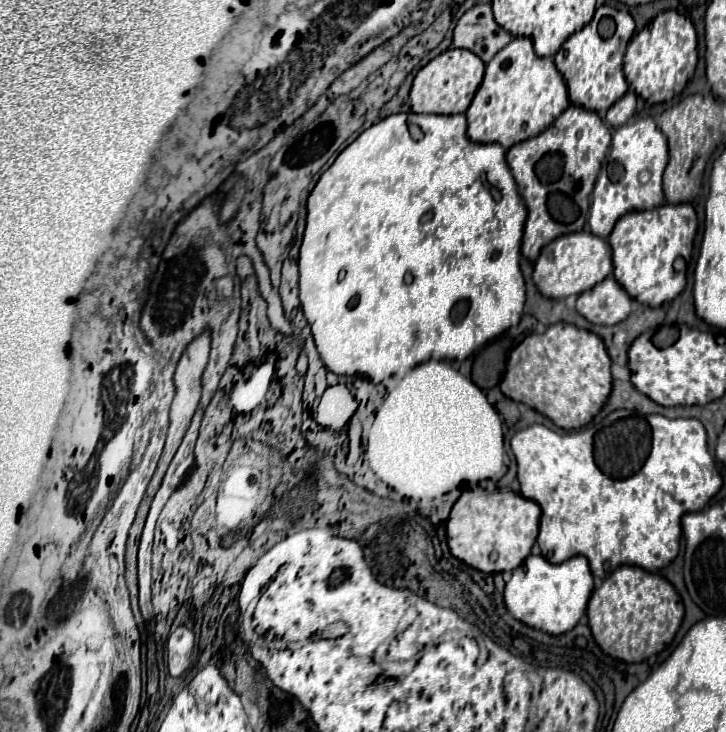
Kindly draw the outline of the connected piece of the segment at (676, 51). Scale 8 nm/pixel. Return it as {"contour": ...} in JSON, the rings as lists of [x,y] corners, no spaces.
{"contour":[[[668,10],[650,20],[630,42],[624,56],[624,76],[630,88],[648,102],[666,102],[672,96],[680,95],[692,77],[698,50],[696,50],[696,30],[692,20]]]}

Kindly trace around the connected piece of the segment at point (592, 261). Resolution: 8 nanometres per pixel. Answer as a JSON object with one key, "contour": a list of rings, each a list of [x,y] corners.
{"contour":[[[574,232],[564,234],[546,244],[542,248],[536,264],[532,280],[536,288],[546,298],[566,298],[570,294],[580,294],[584,290],[590,290],[594,284],[598,284],[602,278],[606,278],[612,272],[612,248],[606,240],[600,236],[594,236],[592,232]]]}

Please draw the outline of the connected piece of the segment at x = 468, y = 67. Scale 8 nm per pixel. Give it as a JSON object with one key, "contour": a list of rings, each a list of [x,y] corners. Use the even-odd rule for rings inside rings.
{"contour":[[[450,48],[430,60],[424,68],[418,70],[412,90],[410,90],[410,104],[412,112],[416,114],[462,114],[470,106],[482,76],[484,76],[486,64],[470,50],[458,50]]]}

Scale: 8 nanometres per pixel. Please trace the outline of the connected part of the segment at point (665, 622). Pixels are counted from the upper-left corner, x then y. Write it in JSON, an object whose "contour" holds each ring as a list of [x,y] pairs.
{"contour":[[[620,566],[594,590],[586,614],[594,640],[608,656],[626,663],[642,662],[673,642],[684,616],[684,604],[662,576],[636,566]]]}

